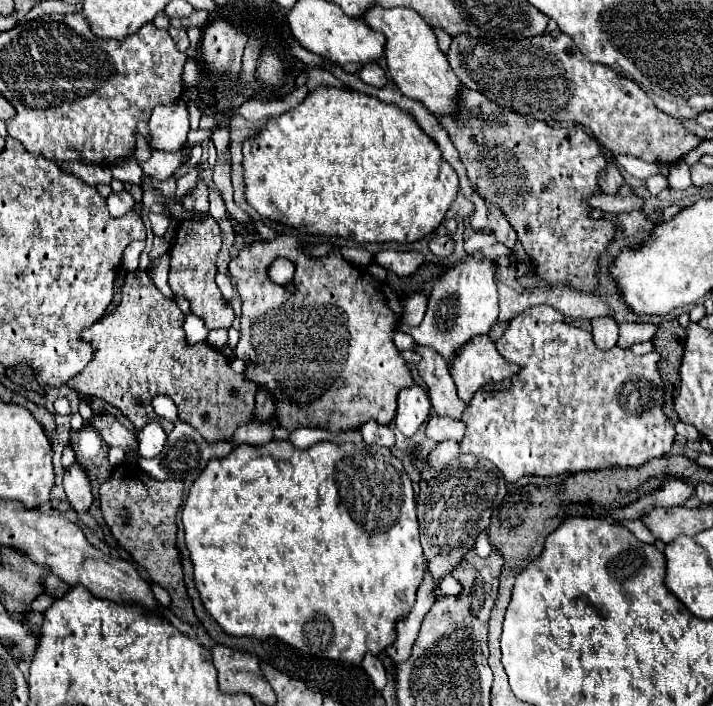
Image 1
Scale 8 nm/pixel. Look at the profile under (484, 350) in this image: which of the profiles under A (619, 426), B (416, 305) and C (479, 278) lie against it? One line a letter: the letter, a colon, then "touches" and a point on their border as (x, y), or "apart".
A: touches (508, 361)
B: apart
C: touches (465, 344)

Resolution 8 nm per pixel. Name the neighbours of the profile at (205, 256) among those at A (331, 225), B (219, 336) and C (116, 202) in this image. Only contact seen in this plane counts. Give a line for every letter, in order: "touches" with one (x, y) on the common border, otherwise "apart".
A: apart
B: touches (219, 327)
C: apart

